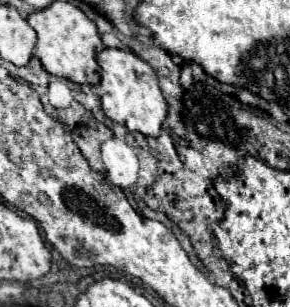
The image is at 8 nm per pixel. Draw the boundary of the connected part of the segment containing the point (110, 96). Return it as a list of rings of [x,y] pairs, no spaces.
[[[106,47],[96,55],[96,59],[98,65],[102,67],[100,87],[102,87],[102,109],[106,117],[128,127],[130,131],[140,131],[142,135],[158,137],[162,121],[166,119],[168,105],[158,87],[158,77],[154,69],[144,59],[126,49]]]

